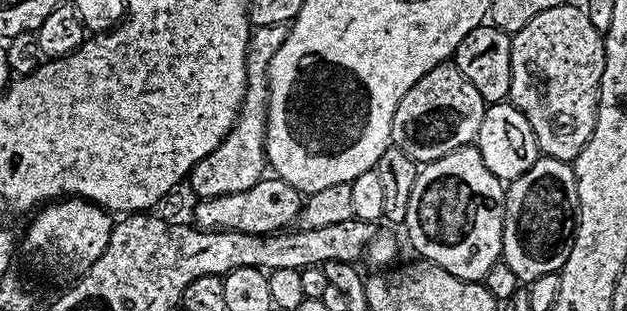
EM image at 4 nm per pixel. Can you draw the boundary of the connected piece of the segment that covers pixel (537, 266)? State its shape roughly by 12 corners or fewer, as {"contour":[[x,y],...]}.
{"contour":[[540,156],[505,190],[501,260],[558,274],[579,209],[570,162]]}

